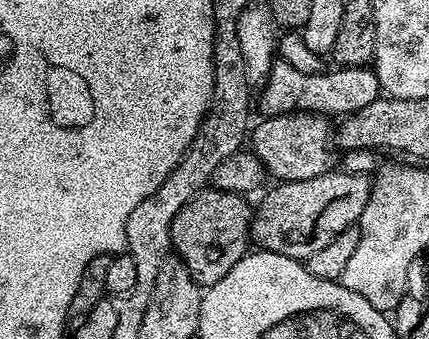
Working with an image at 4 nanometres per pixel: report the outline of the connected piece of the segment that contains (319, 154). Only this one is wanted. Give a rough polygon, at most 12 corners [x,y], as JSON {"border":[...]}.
{"border":[[309,111],[265,115],[251,150],[274,180],[334,170],[334,128]]}

